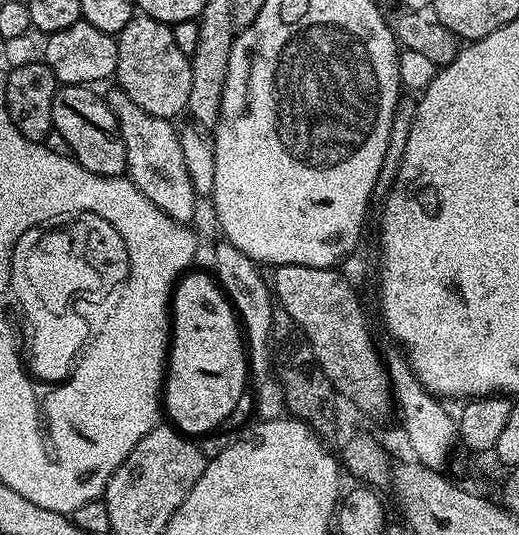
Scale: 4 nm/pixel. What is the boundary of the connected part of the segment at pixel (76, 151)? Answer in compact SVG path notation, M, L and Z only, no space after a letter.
M60 85L54 95L52 128L68 144L67 152L94 175L118 177L127 170L126 147L118 127L118 119L110 111L107 100L87 85Z

